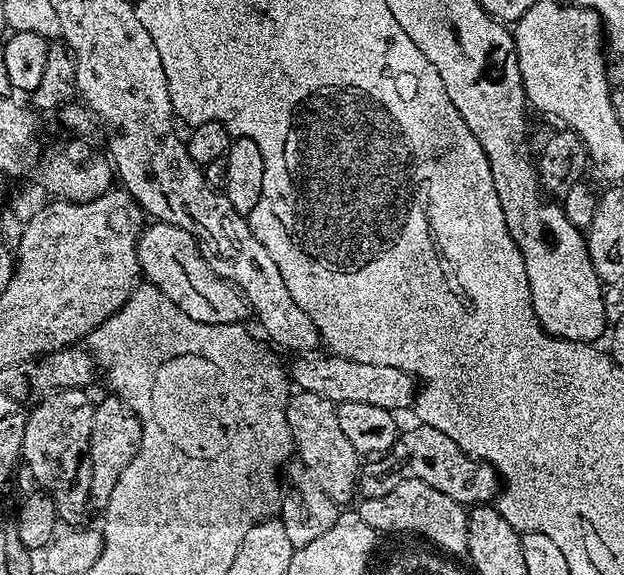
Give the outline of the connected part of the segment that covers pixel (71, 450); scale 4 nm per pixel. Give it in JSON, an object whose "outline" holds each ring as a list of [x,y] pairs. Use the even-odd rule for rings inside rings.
{"outline":[[[61,389],[33,404],[24,418],[23,464],[28,464],[33,479],[40,484],[37,486],[54,499],[57,518],[69,521],[67,524],[72,527],[83,522],[80,520],[90,506],[89,478],[80,477],[80,468],[85,468],[88,456],[94,408],[86,394],[84,389]]]}

